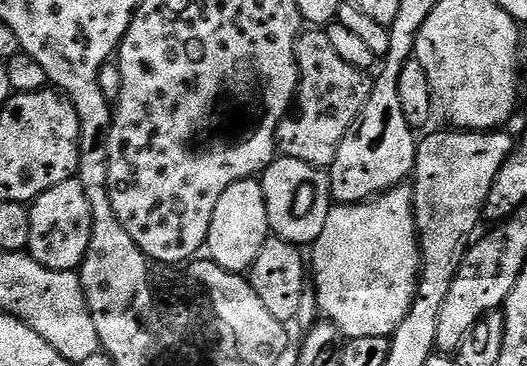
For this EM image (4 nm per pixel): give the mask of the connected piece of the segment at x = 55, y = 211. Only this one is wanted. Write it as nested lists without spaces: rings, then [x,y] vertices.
[[[72,178],[45,190],[30,205],[29,242],[26,251],[41,266],[49,270],[73,272],[85,258],[91,237],[91,215],[85,190],[81,190],[78,179]]]

